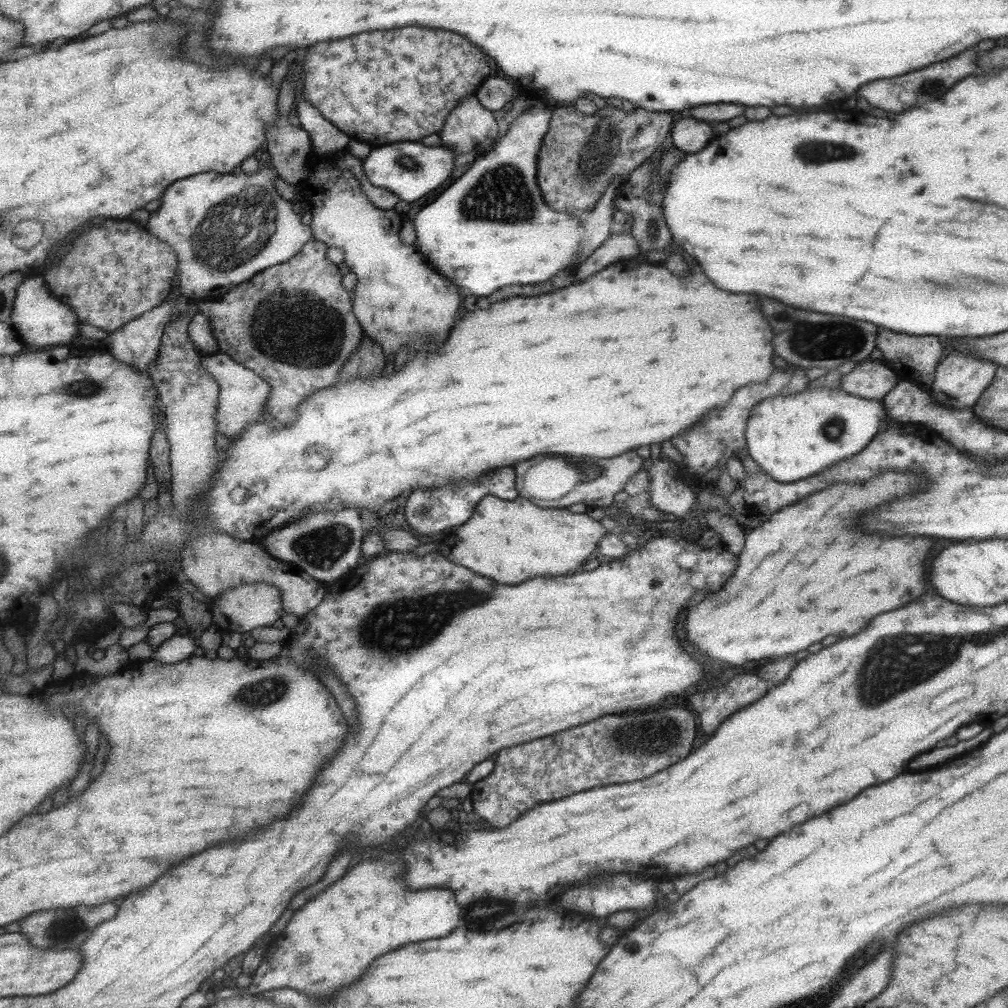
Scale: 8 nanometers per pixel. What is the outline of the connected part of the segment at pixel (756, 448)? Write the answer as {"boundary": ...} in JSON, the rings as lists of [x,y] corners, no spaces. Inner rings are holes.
{"boundary":[[[811,390],[811,392],[798,392],[787,396],[772,396],[762,400],[756,405],[748,418],[748,432],[746,433],[748,449],[746,455],[759,466],[761,471],[768,474],[777,482],[789,484],[800,481],[809,476],[819,474],[821,470],[829,468],[833,462],[839,462],[863,450],[872,442],[871,436],[878,432],[881,418],[885,416],[883,403],[877,399],[859,398],[857,395],[847,394],[839,390]]]}

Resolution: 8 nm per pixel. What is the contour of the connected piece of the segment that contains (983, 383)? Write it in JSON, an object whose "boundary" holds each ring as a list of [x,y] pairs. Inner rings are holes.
{"boundary":[[[953,350],[937,363],[932,381],[926,390],[939,406],[951,409],[970,408],[976,404],[980,394],[989,386],[997,368],[996,364],[972,356],[970,352]]]}

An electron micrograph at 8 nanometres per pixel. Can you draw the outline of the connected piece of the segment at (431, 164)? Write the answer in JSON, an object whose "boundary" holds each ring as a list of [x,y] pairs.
{"boundary":[[[395,142],[375,148],[363,159],[361,169],[369,184],[384,188],[403,202],[413,202],[449,178],[453,170],[453,154],[440,145],[421,146],[417,142]]]}

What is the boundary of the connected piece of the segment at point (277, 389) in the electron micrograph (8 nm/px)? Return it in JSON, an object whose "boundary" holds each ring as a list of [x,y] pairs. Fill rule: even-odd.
{"boundary":[[[311,239],[291,260],[265,269],[219,298],[197,302],[199,312],[212,320],[220,350],[256,371],[273,387],[267,410],[275,420],[285,425],[293,424],[300,417],[298,408],[314,392],[338,382],[340,370],[365,337],[352,313],[353,296],[344,289],[343,275],[337,265],[329,262],[327,248],[325,243]]]}

